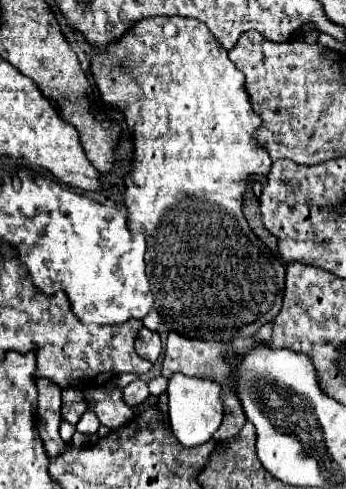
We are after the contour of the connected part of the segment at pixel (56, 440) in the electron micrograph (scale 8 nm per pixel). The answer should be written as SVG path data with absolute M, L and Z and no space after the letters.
M39 378L35 380L37 390L39 390L39 408L37 408L37 429L42 439L47 456L53 460L65 450L65 442L61 439L59 426L62 422L61 405L62 389L45 380Z

